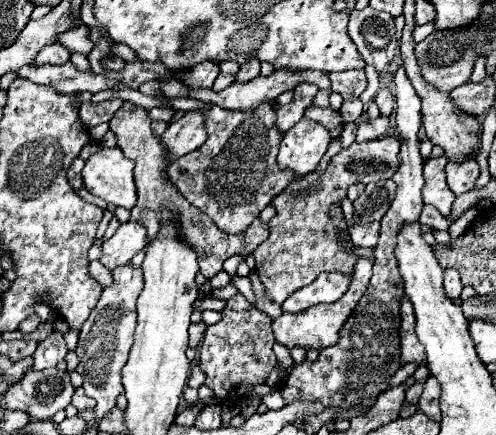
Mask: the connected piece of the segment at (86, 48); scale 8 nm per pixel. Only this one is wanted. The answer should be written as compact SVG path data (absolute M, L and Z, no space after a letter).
M80 25L72 31L66 31L62 35L58 35L56 39L60 45L64 45L70 53L82 53L82 55L90 55L94 49L94 43L90 39L90 29L86 25Z

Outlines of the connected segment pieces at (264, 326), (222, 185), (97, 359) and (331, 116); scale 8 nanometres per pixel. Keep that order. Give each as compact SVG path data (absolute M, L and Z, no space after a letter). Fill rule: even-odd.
M234 295L232 299L226 301L226 307L220 311L222 319L214 325L208 325L204 331L204 339L202 339L202 347L200 347L200 371L206 375L206 385L214 391L214 395L222 401L222 403L242 403L244 399L250 397L252 387L254 385L264 385L268 375L272 373L272 369L276 367L276 357L274 357L274 335L272 335L272 319L264 313L260 313L258 309L254 309L254 305L242 295Z
M176 97L170 99L170 103L174 109L204 109L204 127L208 133L208 139L202 147L180 157L176 163L168 167L170 181L192 205L206 211L212 217L212 221L216 221L224 231L228 233L244 231L252 223L252 219L256 219L260 211L270 203L272 195L278 195L296 177L276 167L276 155L282 133L278 133L274 125L274 105L264 103L254 111L240 113L240 111L226 111L218 105L190 97ZM226 161L240 161L242 167L232 169L240 163L226 163ZM232 173L240 173L240 177L242 175L246 177L244 179L236 177L236 181L232 183L228 181L228 175Z
M130 263L124 267L116 267L112 271L112 285L104 287L100 301L92 309L92 315L80 329L76 355L80 359L78 373L84 377L84 391L88 397L96 399L96 415L106 415L114 405L116 397L122 393L122 377L120 371L128 361L128 351L134 339L136 327L136 299L144 287L142 271L134 269Z
M312 105L312 107L308 107L308 109L306 109L304 117L312 119L312 121L318 121L318 123L322 123L326 129L330 129L332 139L336 139L336 137L340 135L342 127L344 127L344 123L342 123L342 119L340 119L338 111L336 111L336 109L332 109L332 107L320 109L320 107L314 107L314 105Z

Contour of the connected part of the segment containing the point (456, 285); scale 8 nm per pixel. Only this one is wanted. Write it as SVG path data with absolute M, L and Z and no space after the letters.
M446 269L446 273L444 273L444 289L446 289L446 295L450 299L460 297L462 283L460 283L460 275L458 275L456 269Z

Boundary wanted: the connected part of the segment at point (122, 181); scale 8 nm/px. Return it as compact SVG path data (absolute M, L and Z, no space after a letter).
M120 147L106 149L90 155L82 171L84 187L116 207L132 209L136 205L136 185L132 177L132 161L124 157Z

